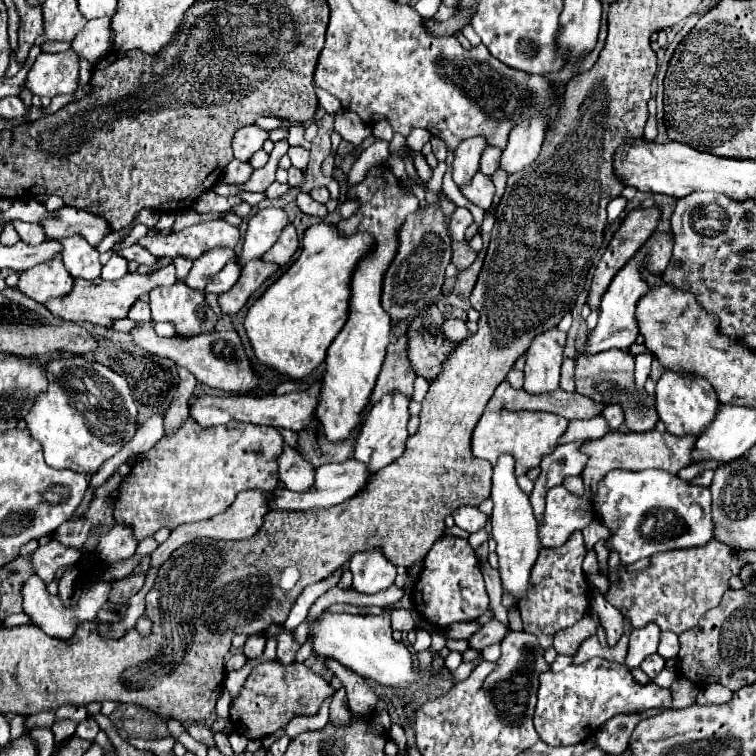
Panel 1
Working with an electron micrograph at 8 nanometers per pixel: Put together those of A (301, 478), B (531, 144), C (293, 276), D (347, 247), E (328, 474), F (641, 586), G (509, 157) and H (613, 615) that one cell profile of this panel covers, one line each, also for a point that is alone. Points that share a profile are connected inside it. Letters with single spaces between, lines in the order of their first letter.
A
B G
C D
E
F
H

